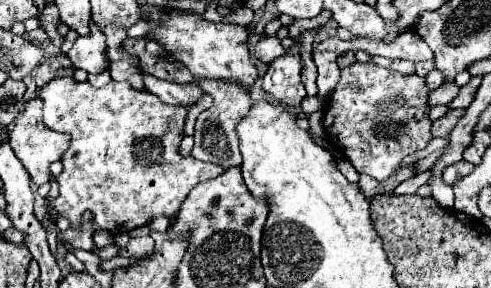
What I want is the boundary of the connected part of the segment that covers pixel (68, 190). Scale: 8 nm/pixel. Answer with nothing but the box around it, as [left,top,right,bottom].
[40,78,224,234]

